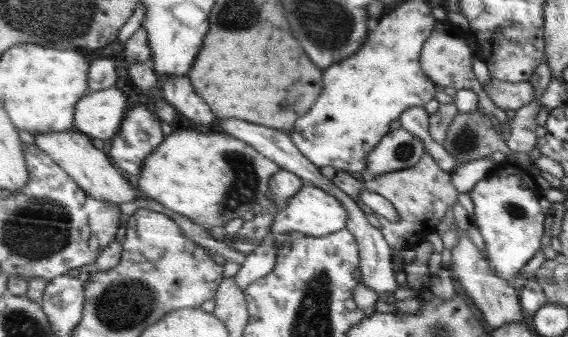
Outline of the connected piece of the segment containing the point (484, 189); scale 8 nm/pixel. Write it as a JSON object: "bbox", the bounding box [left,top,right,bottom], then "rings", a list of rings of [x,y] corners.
{"bbox":[468,163,545,281],"rings":[[[507,163],[507,168],[497,168],[489,176],[480,177],[468,193],[474,206],[474,226],[485,241],[484,251],[488,254],[491,269],[501,278],[513,281],[519,275],[519,270],[541,248],[545,214],[539,206],[539,185],[533,182],[525,170],[513,168]]]}

